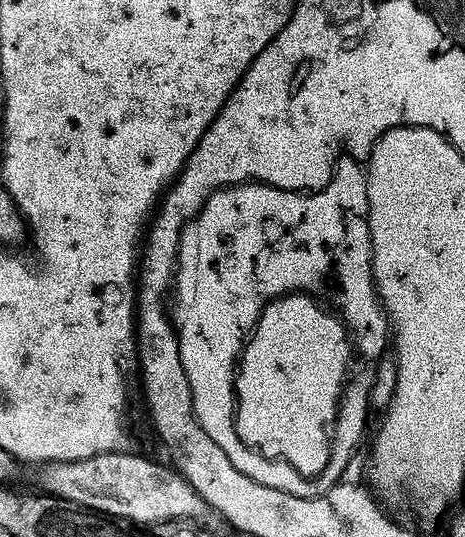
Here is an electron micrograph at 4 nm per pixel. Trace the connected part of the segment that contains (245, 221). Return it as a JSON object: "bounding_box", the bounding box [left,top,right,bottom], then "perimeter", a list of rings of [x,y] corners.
{"bounding_box":[173,153,385,367],"perimeter":[[[344,153],[335,161],[335,166],[326,180],[327,183],[320,191],[312,190],[310,193],[301,191],[286,191],[280,187],[271,187],[268,183],[248,181],[246,183],[232,183],[229,187],[220,187],[213,191],[202,207],[195,212],[184,224],[179,232],[179,249],[177,262],[173,267],[173,293],[175,289],[175,311],[173,307],[173,330],[175,338],[179,341],[179,355],[187,355],[187,367],[191,367],[191,359],[199,359],[203,355],[205,345],[213,345],[219,355],[231,355],[232,345],[237,345],[244,338],[243,315],[258,313],[263,310],[263,304],[278,299],[281,295],[292,293],[306,293],[312,297],[324,297],[323,295],[339,295],[339,303],[343,306],[342,318],[346,326],[356,331],[356,336],[365,336],[365,341],[371,347],[380,347],[385,341],[385,312],[375,293],[374,280],[371,278],[371,245],[370,231],[367,228],[367,199],[366,183],[364,181],[364,168],[355,164],[350,159],[350,154]]]}

